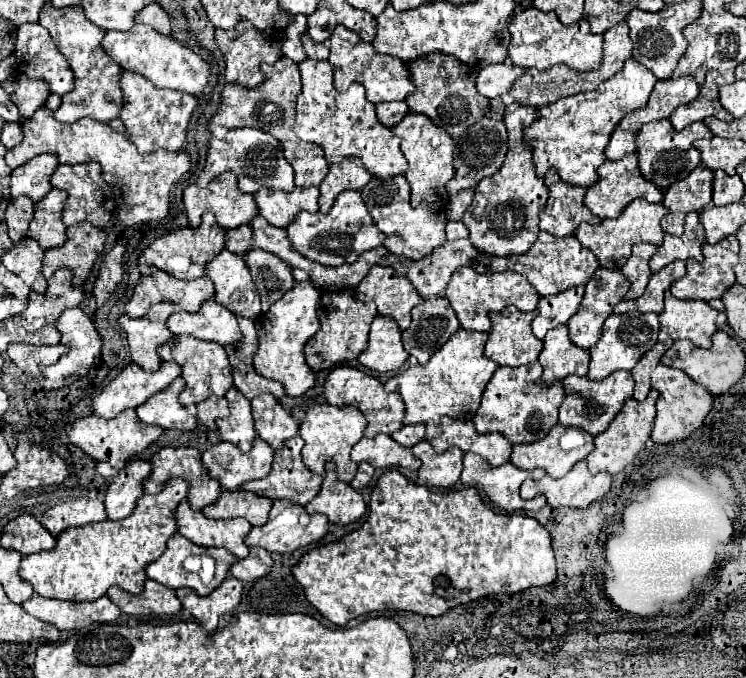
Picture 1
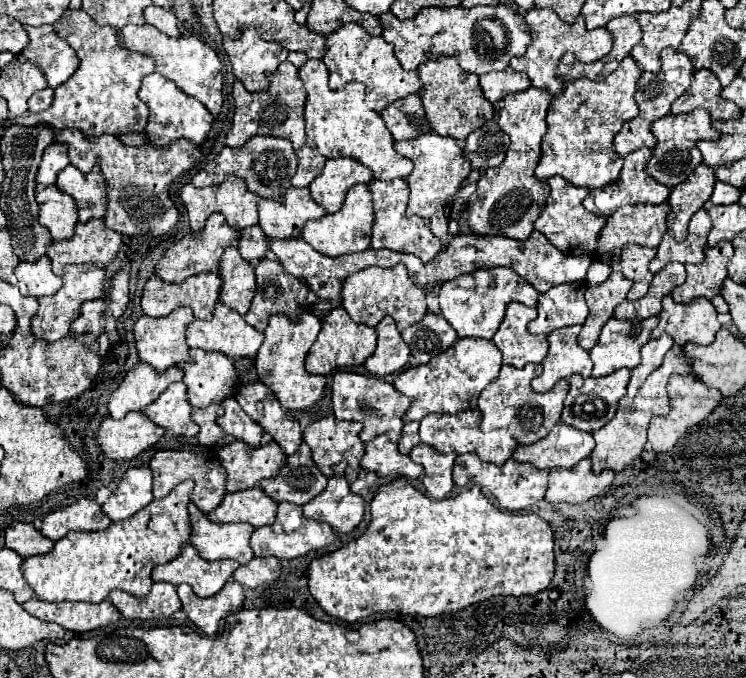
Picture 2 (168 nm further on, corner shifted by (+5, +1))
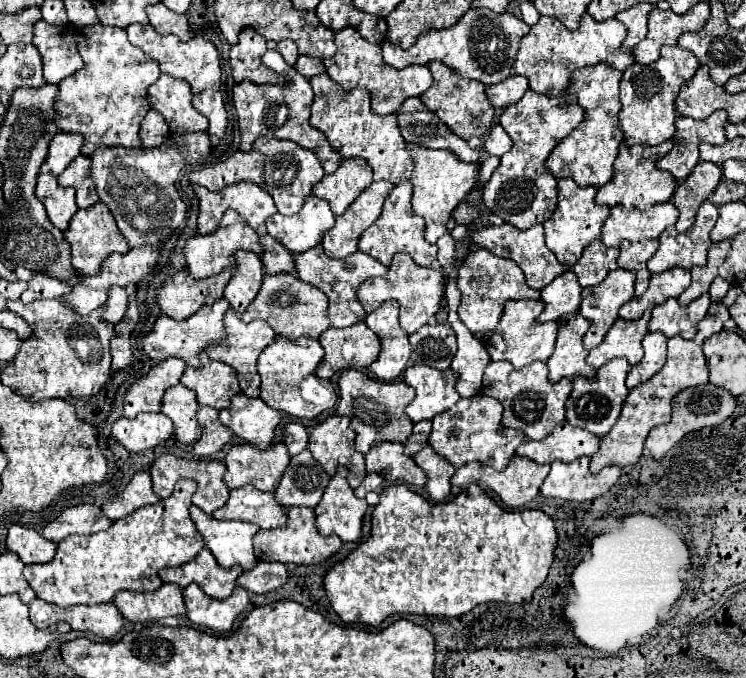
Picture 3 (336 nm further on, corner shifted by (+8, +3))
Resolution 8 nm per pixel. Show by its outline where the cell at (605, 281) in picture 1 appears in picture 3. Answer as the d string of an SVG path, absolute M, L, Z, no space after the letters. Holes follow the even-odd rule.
M610 270L600 286L584 288L580 314L592 320L592 328L584 336L584 346L596 348L612 324L618 320L618 310L622 304L634 298L634 272L630 270Z

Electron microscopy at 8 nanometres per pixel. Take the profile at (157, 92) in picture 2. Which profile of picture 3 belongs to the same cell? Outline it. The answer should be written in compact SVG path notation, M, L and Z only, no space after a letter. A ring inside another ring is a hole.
M160 74L158 82L148 88L152 110L160 112L166 118L170 132L174 134L208 130L208 120L194 110L190 96L192 92L188 88L188 82L164 74Z

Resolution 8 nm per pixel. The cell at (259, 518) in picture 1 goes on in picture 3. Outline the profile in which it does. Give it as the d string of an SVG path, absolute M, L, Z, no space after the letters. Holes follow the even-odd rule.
M252 486L230 490L228 502L212 514L216 520L240 520L258 524L262 530L280 528L286 524L286 508L280 506L272 492L262 492Z

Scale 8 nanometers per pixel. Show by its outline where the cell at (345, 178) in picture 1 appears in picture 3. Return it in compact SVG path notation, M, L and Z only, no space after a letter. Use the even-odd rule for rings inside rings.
M360 158L342 160L334 174L326 174L314 188L314 196L328 200L332 212L340 216L372 184L372 170Z

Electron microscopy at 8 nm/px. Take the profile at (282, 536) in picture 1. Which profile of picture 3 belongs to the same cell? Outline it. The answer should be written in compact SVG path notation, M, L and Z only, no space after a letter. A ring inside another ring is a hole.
M288 508L288 524L284 528L260 530L254 536L254 554L264 562L282 562L282 564L298 564L312 566L320 564L342 548L342 540L338 536L320 536L316 530L316 512L312 508Z

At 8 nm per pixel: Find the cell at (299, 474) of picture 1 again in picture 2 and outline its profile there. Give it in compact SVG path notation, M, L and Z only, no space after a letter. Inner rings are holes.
M305 442L295 454L287 456L275 478L261 480L259 484L259 488L275 502L295 502L299 506L315 498L323 486L327 486L327 478L317 470Z

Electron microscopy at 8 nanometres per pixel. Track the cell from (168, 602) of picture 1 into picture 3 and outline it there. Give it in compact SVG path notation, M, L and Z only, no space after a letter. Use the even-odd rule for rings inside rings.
M162 584L154 592L118 592L114 598L122 616L134 624L158 624L168 616L182 616L186 612L182 588L176 584Z

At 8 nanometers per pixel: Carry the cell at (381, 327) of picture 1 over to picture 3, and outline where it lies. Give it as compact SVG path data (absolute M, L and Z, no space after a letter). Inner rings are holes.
M394 300L384 302L380 308L370 312L364 324L380 338L382 352L378 362L370 366L370 372L384 382L396 380L404 370L412 354L408 332L398 324L398 304Z

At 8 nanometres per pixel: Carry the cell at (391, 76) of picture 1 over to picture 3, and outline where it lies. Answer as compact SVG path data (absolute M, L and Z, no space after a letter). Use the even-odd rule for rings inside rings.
M344 28L336 32L336 54L332 58L324 60L326 74L340 84L344 90L352 90L356 86L364 86L370 92L372 98L372 110L376 114L396 114L398 108L406 98L420 96L432 86L432 74L428 66L412 66L404 70L396 70L382 60L382 46L366 42L354 28Z

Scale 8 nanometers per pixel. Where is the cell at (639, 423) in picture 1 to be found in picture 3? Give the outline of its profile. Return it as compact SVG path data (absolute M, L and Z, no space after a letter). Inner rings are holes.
M712 302L712 308L710 308L708 316L704 316L698 322L698 332L692 340L684 340L682 336L672 336L668 340L668 360L666 360L664 368L656 376L652 376L648 382L642 382L640 386L630 390L630 394L628 394L628 398L622 406L618 422L612 426L612 430L606 436L602 436L600 450L590 460L590 472L592 474L598 474L608 464L616 464L620 468L636 464L642 456L644 440L646 440L648 432L654 426L670 422L670 402L672 402L672 398L684 388L700 386L700 384L708 382L708 366L706 366L706 360L704 360L704 354L702 354L702 344L712 334L722 332L724 322L728 318L730 318L728 308L722 302Z

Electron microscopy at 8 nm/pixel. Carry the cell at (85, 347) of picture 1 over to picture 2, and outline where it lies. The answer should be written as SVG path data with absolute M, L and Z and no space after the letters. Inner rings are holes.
M97 298L91 302L83 302L81 304L81 314L75 322L71 322L71 334L79 336L79 334L103 334L105 326L103 326L103 310L107 308L107 300Z

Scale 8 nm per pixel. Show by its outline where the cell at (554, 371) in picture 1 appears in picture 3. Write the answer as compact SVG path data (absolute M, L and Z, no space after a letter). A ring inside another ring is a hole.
M578 312L564 314L558 328L558 340L556 348L548 360L548 380L558 382L560 378L572 378L572 376L594 376L596 370L586 364L588 350L582 344L582 336L588 332L590 320L586 320Z

